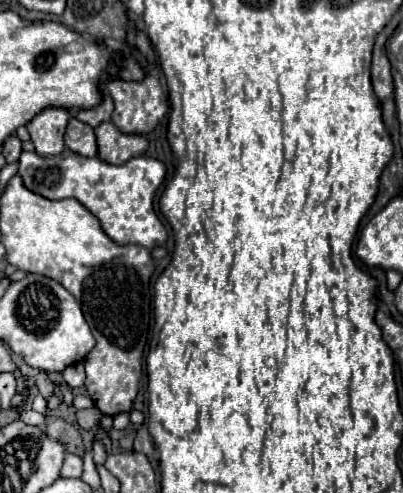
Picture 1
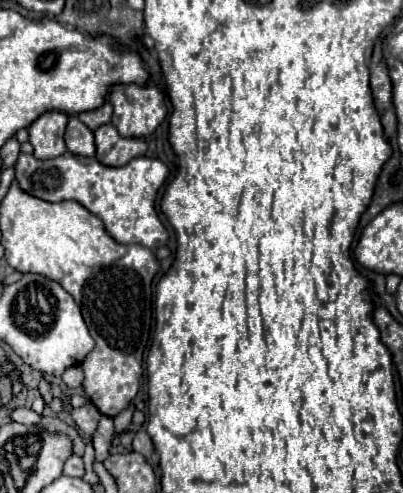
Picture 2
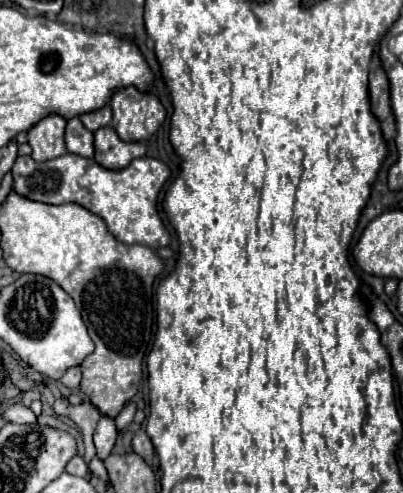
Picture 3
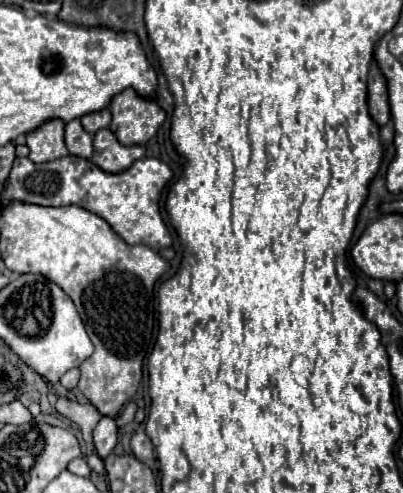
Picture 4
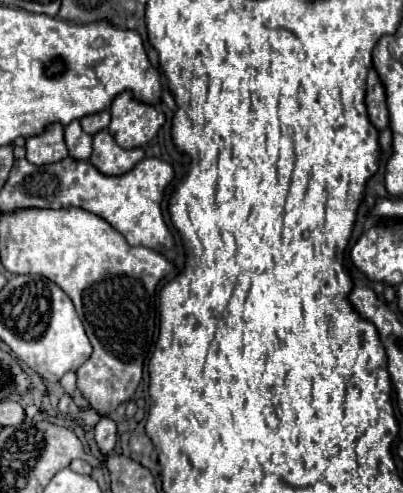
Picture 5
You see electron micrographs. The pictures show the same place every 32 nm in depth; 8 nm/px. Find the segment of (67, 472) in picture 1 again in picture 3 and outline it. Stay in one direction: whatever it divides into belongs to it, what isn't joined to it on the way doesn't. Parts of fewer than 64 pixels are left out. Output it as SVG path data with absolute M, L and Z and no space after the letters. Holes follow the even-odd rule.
M74 456L74 458L68 462L66 472L68 472L68 474L74 474L74 476L88 476L88 474L90 474L84 458L80 458L80 456Z

